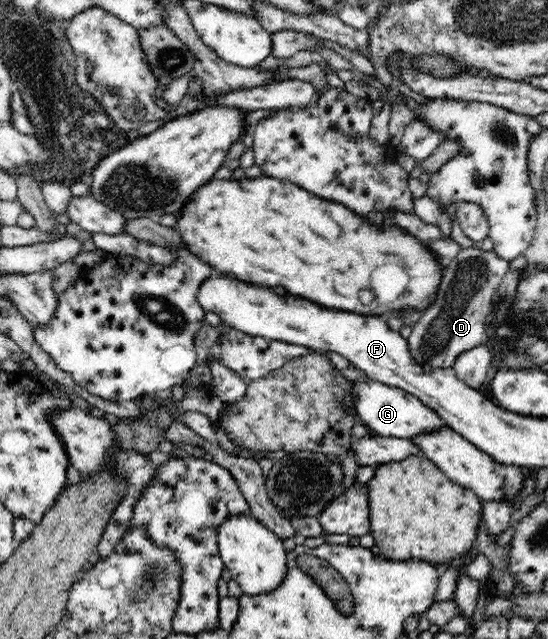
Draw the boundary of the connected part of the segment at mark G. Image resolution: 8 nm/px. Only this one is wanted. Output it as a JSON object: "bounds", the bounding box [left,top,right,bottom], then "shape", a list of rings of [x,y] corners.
{"bounds":[351,381,448,439],"shape":[[[355,381],[351,387],[353,410],[359,421],[369,429],[370,433],[385,437],[401,437],[411,439],[413,436],[435,431],[437,428],[448,427],[437,416],[437,412],[425,406],[415,395],[407,394],[398,388],[391,388],[377,381]]]}

